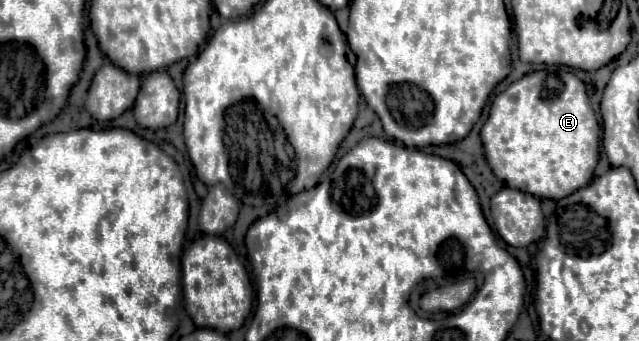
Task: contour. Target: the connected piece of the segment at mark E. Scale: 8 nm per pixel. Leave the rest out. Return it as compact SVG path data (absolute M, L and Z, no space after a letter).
M536 70L510 84L496 95L490 106L490 116L480 132L486 160L492 172L510 188L524 190L538 198L560 200L584 186L594 176L600 156L600 126L590 106L586 86L572 72Z

